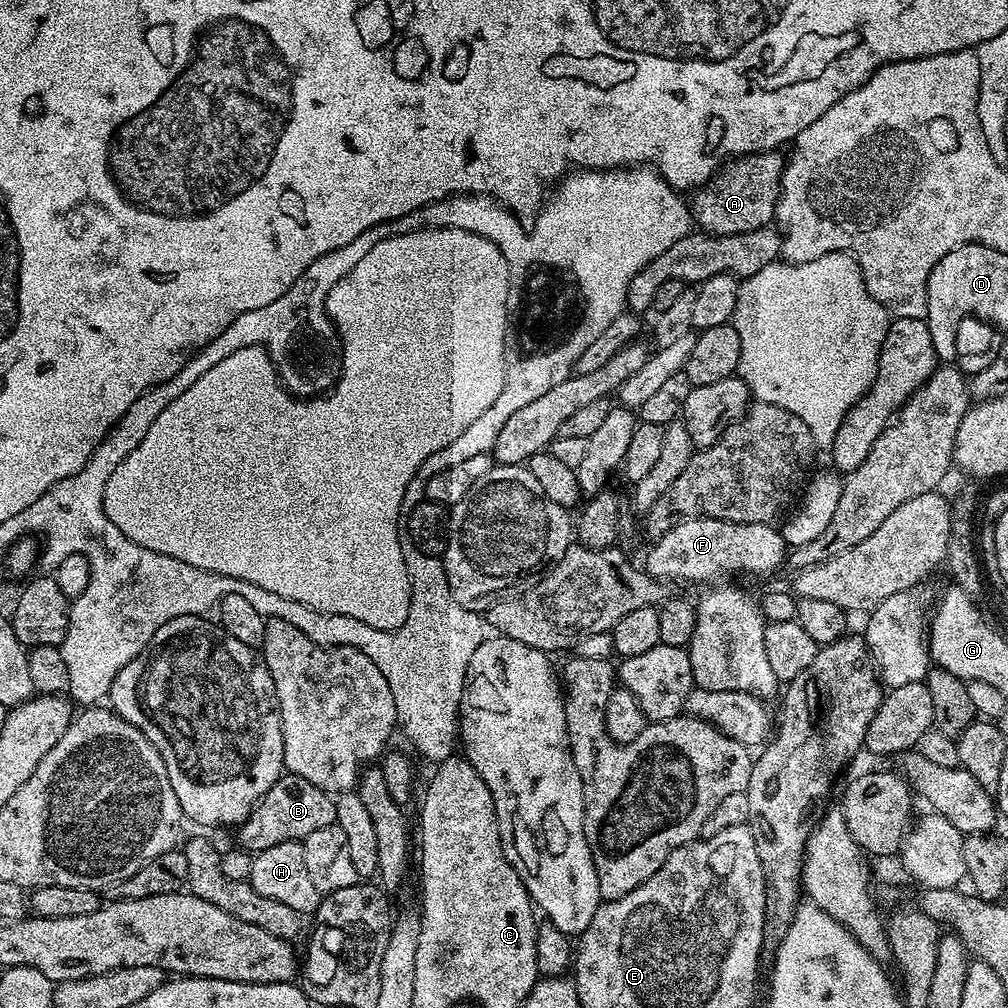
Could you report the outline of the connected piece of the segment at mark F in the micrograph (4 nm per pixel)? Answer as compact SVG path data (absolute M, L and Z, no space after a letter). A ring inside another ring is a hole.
M683 520L678 526L674 526L670 530L670 534L666 534L660 540L655 541L651 545L652 549L648 552L648 564L646 570L649 574L657 577L665 582L673 582L672 580L708 580L704 582L712 582L715 576L724 576L727 572L772 572L779 564L783 565L786 560L786 545L784 542L783 531L779 527L772 524L731 524L725 520Z

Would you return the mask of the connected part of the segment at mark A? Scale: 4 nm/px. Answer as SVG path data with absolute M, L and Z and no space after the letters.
M769 150L738 156L722 174L713 176L690 200L695 227L710 236L746 234L750 230L769 227L774 220L776 199L780 197L780 179L784 173L785 157L776 155L780 154Z

